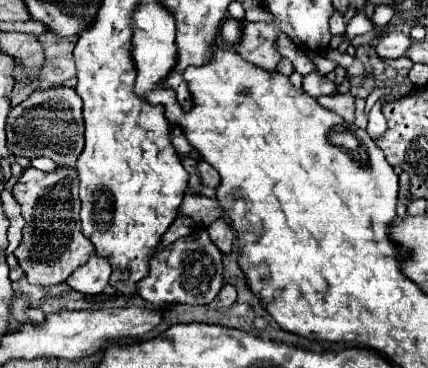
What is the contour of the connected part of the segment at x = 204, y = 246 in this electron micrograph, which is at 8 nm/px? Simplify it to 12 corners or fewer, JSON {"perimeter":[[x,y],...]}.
{"perimeter":[[206,228],[150,260],[138,282],[152,306],[208,304],[222,254]]}

